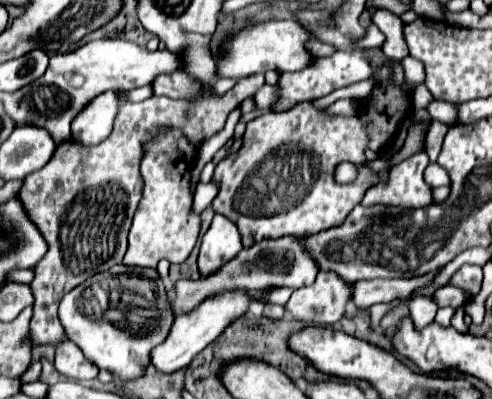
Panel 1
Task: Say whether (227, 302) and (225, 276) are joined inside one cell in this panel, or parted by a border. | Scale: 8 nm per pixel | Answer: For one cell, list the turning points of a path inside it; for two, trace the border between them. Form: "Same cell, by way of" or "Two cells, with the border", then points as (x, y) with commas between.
Two cells, with the border (175, 316), (192, 312), (198, 305), (203, 304), (204, 301), (220, 296), (222, 293), (229, 293), (238, 289), (246, 290)

